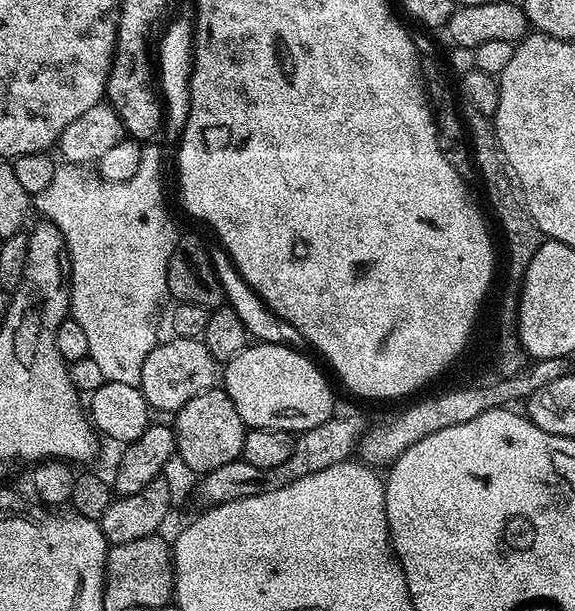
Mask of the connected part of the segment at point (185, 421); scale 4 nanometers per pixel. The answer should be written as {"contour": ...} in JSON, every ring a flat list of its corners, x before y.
{"contour":[[215,387,188,399,188,403,177,410,174,419,172,428,176,438,177,456,180,461,182,457,183,463,197,475,212,473,216,467,224,467,224,463,232,463,241,458,248,429,242,424,225,388]]}

